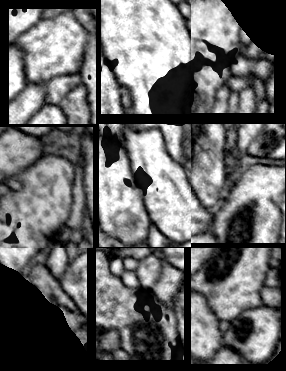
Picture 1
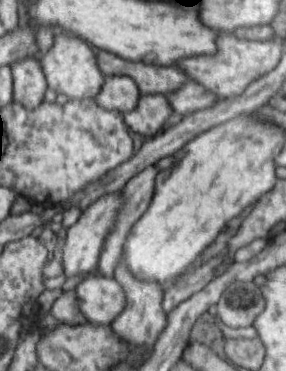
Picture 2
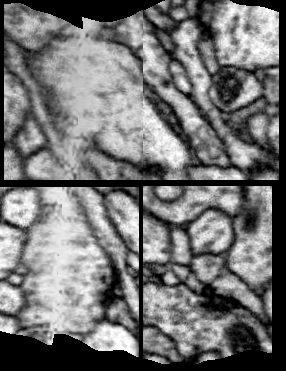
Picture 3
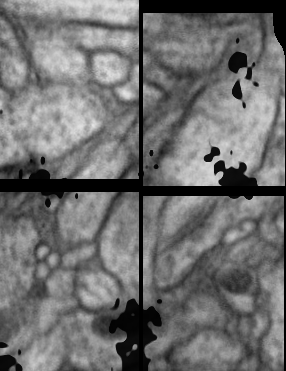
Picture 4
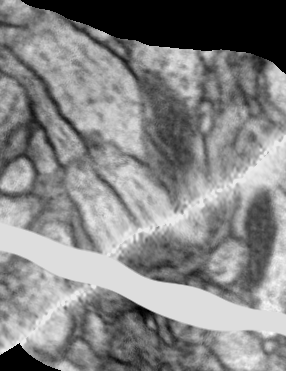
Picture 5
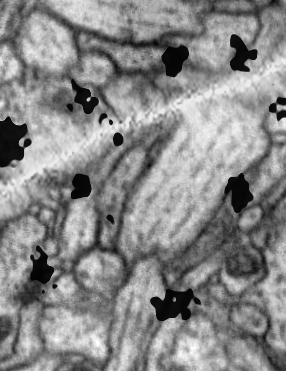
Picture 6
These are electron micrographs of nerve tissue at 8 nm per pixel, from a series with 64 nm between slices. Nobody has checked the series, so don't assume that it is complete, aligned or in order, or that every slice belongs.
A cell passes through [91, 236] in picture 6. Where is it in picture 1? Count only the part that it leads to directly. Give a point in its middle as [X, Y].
[116, 199]

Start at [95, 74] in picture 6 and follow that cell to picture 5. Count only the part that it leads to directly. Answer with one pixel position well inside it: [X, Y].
[20, 176]

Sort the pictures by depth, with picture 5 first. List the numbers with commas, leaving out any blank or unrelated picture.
5, 1, 4, 3, 2, 6

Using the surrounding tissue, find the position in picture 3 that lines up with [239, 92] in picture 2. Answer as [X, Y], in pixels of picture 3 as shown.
[31, 84]

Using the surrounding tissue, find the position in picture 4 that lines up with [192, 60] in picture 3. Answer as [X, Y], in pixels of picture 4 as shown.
[258, 240]

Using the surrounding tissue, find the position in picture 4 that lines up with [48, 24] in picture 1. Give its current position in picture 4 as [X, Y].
[192, 23]

